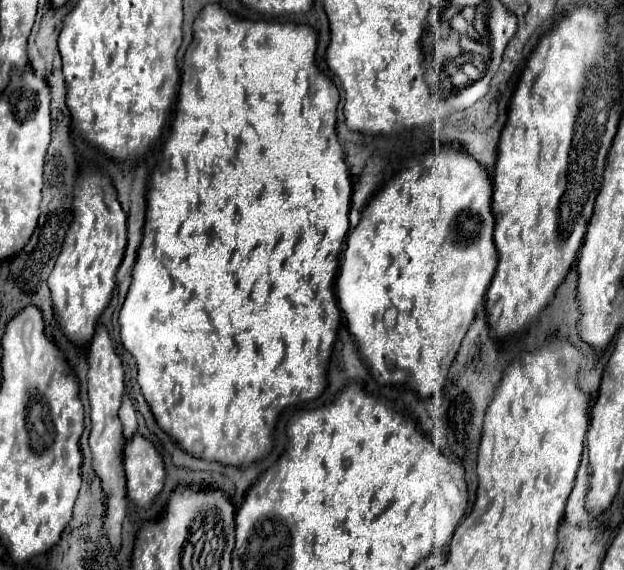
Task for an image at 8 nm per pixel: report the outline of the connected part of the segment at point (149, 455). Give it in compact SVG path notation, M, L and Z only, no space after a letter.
M139 434L125 444L125 472L129 500L141 508L149 508L163 488L165 468L157 448Z

